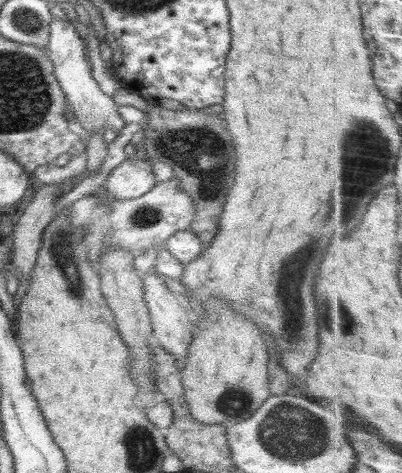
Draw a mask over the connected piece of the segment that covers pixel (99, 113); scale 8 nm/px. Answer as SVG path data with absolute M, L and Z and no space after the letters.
M56 19L50 23L49 50L50 60L53 62L53 73L64 91L68 104L72 107L76 120L81 123L86 132L92 135L104 136L104 128L112 128L117 133L127 124L117 110L118 105L112 97L108 97L92 77L91 63L84 55L84 43L75 30L72 22Z

